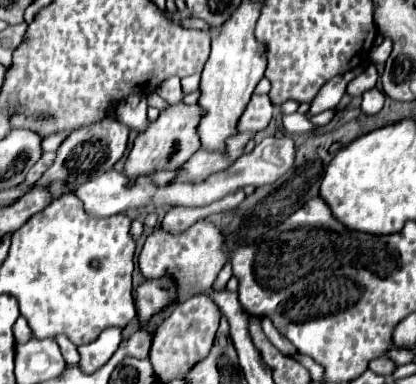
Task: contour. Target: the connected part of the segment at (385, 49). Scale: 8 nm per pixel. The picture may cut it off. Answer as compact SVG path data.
M384 39L384 43L372 53L372 61L374 63L384 63L388 59L390 51L392 51L392 39Z

